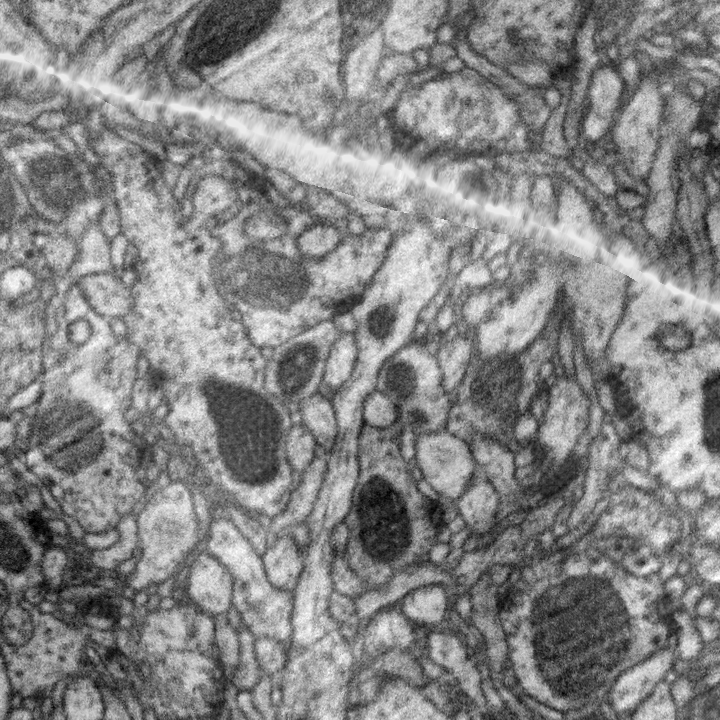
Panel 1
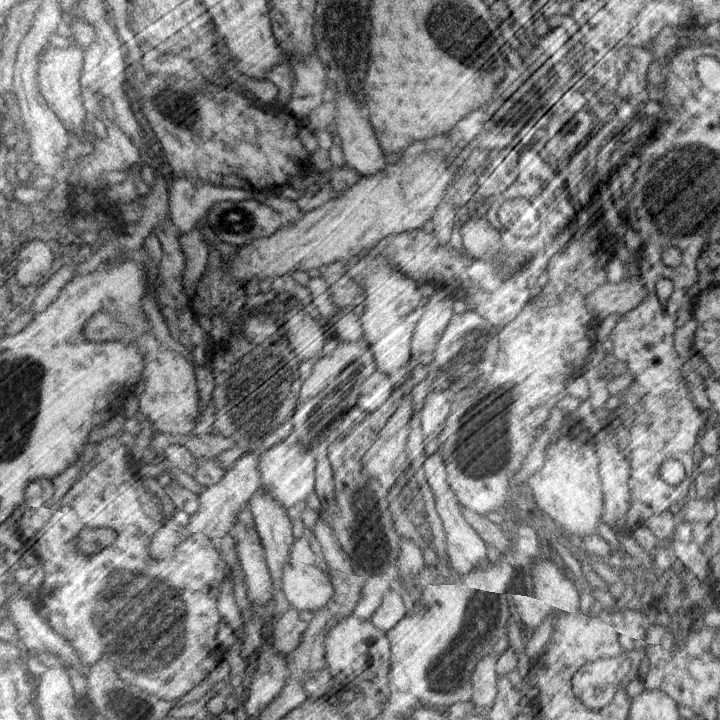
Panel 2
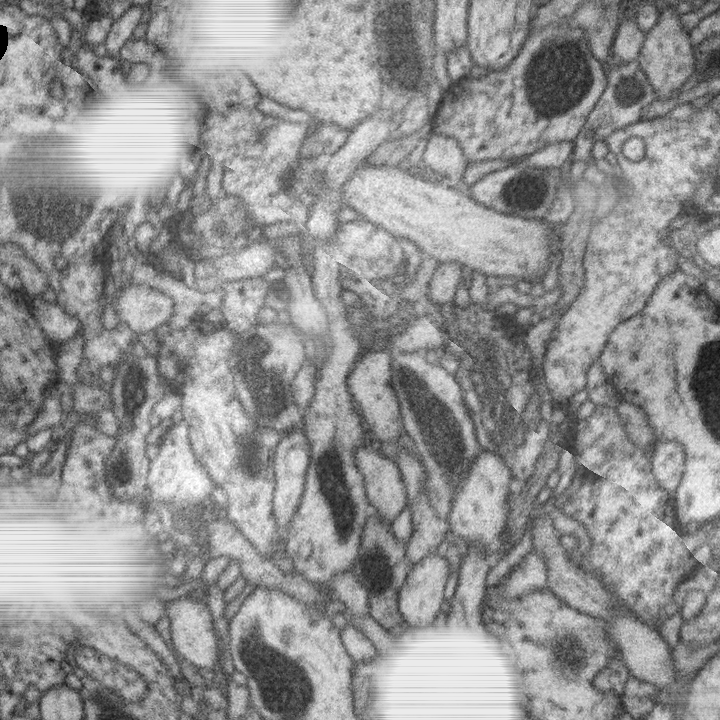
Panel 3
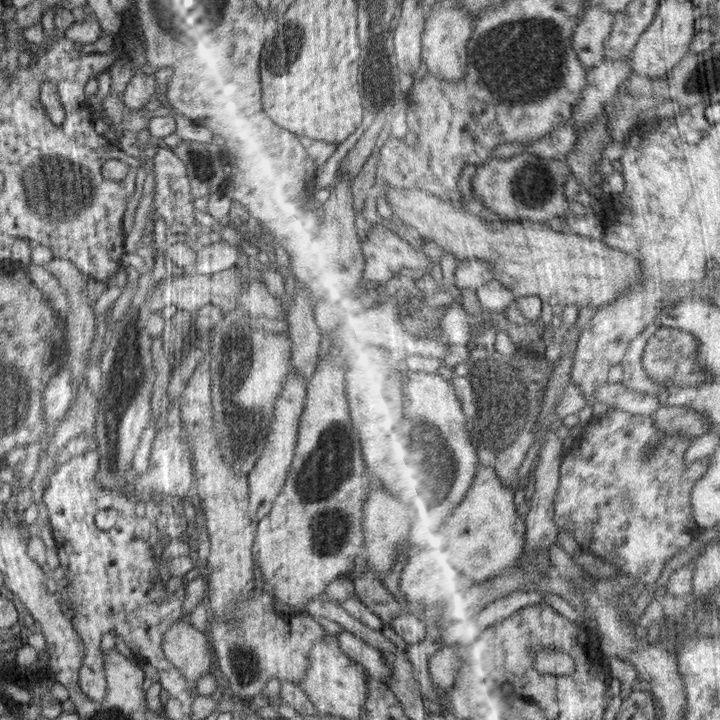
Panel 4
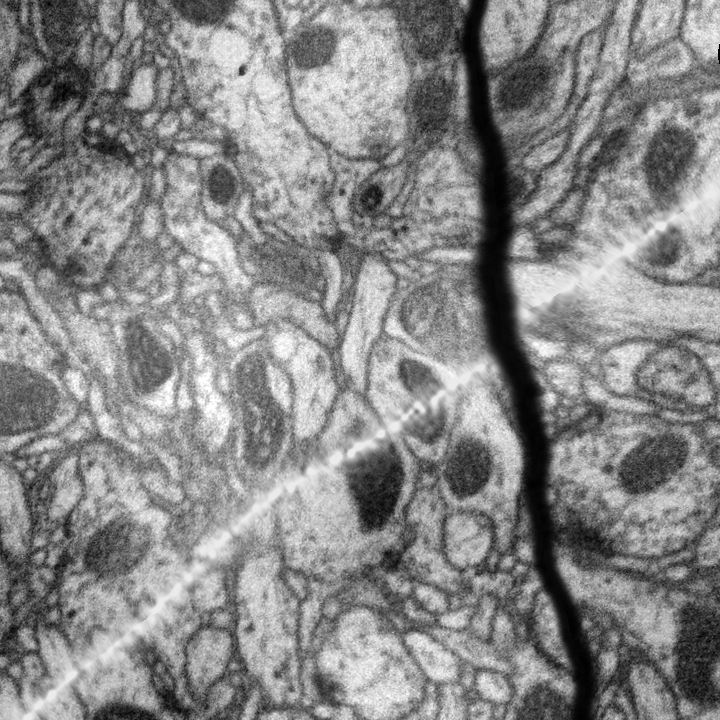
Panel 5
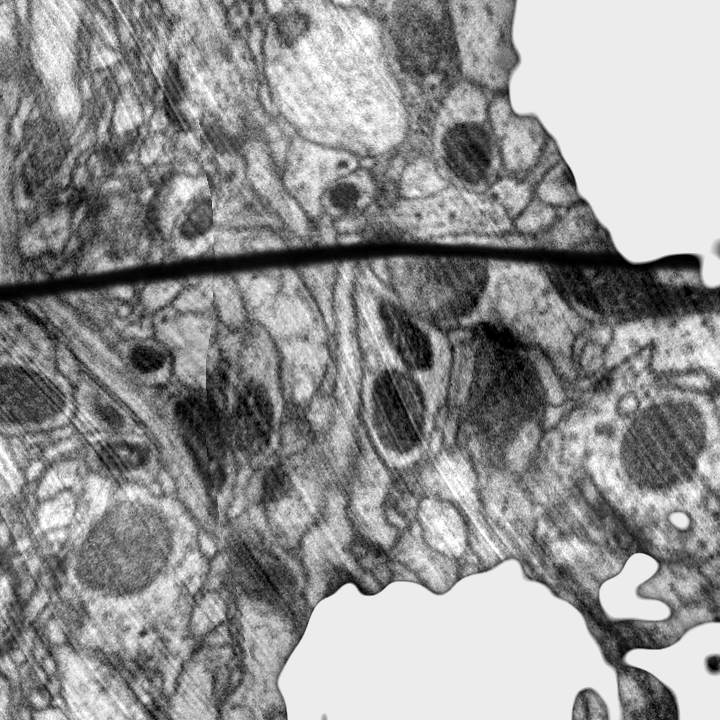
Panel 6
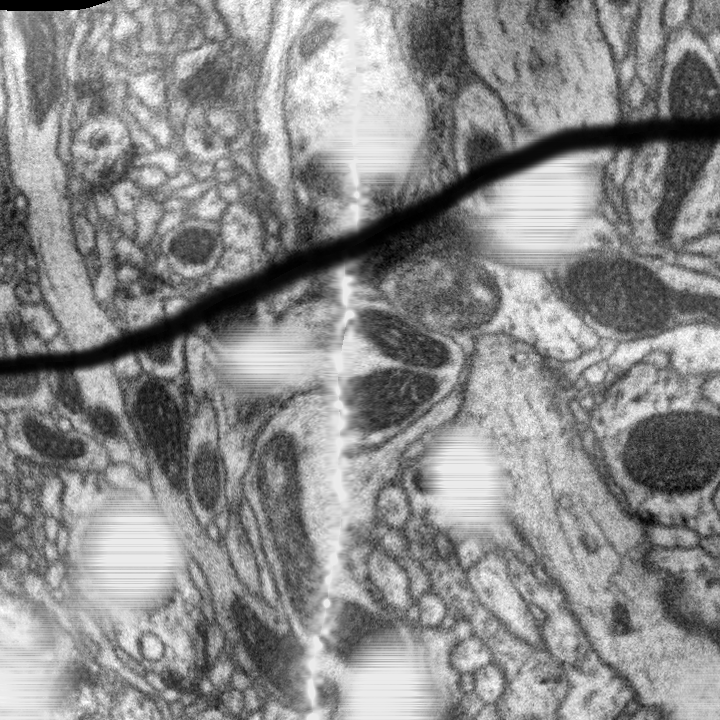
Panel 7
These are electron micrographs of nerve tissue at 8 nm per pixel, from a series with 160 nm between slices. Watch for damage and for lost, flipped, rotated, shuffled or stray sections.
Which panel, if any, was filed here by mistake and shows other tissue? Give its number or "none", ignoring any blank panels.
none

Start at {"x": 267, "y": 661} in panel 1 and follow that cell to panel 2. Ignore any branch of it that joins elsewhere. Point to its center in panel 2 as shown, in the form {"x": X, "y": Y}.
{"x": 484, "y": 679}

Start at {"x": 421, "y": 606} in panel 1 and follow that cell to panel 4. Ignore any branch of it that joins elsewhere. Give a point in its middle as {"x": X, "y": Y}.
{"x": 427, "y": 578}

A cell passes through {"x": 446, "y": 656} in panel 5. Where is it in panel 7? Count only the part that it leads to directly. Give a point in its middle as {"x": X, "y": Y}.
{"x": 469, "y": 656}

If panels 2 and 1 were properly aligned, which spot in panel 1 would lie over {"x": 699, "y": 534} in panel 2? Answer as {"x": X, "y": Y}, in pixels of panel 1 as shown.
{"x": 55, "y": 550}

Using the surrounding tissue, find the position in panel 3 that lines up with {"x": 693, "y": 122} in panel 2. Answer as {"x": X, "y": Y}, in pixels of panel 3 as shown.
{"x": 50, "y": 110}

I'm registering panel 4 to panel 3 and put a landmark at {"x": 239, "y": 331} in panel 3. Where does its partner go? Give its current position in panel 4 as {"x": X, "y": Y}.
{"x": 236, "y": 311}

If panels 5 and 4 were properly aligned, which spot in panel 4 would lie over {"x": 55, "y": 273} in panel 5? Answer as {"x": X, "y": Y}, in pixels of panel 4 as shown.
{"x": 77, "y": 256}

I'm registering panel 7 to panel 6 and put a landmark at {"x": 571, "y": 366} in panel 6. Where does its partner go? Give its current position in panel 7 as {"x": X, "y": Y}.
{"x": 576, "y": 372}

